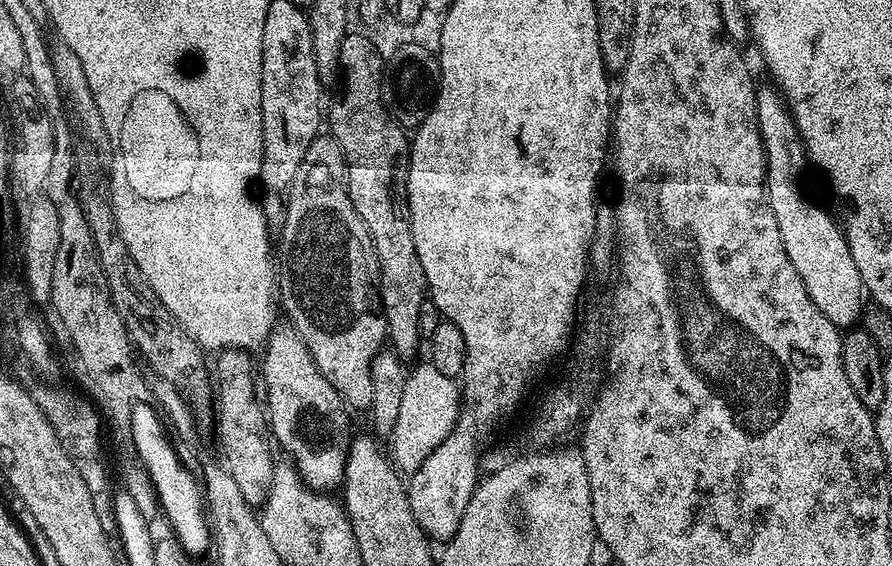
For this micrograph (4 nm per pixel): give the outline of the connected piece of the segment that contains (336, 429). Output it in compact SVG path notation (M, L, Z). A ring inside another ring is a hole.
M277 327L268 338L268 343L263 349L264 355L264 380L262 376L262 388L268 391L266 396L266 419L273 441L296 463L295 475L303 480L313 492L331 493L331 488L339 489L344 483L344 467L348 461L348 415L346 407L340 395L322 378L314 358L307 346L301 342L299 336L291 327Z

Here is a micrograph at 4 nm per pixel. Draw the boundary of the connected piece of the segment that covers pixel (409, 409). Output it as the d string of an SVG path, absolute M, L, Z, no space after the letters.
M431 361L421 362L423 363L417 363L414 366L417 367L411 369L406 377L398 419L390 437L393 465L406 476L415 473L422 462L449 436L460 415L462 403L459 383L447 378L446 374L439 373Z

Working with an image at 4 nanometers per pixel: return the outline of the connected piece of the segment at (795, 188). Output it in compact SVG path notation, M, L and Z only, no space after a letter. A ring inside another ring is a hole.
M757 87L756 113L768 171L768 205L774 214L774 222L778 222L782 246L786 246L786 254L794 270L798 270L798 278L802 278L802 286L806 286L810 302L814 302L814 306L836 328L851 329L861 319L866 307L864 283L858 274L858 266L854 266L854 256L850 254L850 246L844 241L843 231L837 221L833 217L832 221L824 209L804 197L800 179L804 176L804 164L806 168L806 153L788 101L775 87Z

